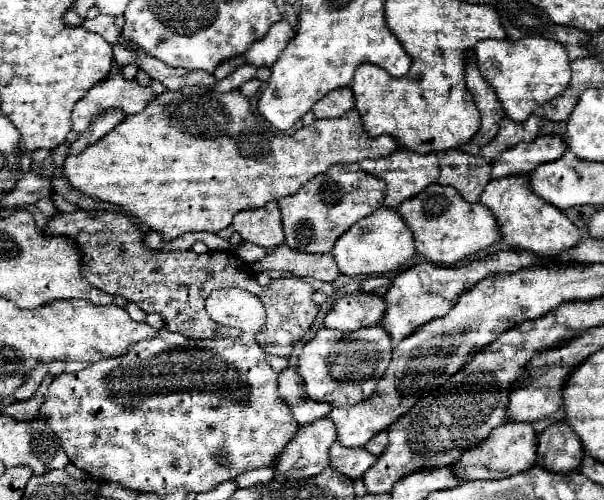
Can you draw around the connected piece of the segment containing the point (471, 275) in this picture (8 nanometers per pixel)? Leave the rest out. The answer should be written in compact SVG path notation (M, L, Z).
M498 250L496 254L490 254L484 260L474 260L462 266L434 266L430 262L420 262L400 272L394 278L392 286L384 294L386 312L378 324L390 334L392 346L396 346L400 340L410 336L416 328L428 324L434 318L448 314L448 310L456 304L456 298L468 292L482 278L496 274L496 272L516 272L532 264L536 264L536 258L532 258L532 254L516 254L516 250Z

